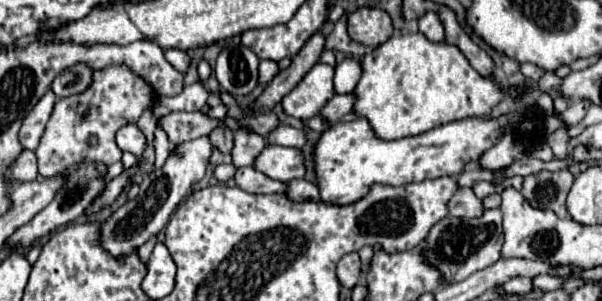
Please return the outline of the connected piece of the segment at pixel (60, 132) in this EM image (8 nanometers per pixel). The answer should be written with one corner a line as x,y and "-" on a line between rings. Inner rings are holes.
125,63
95,71
93,85
83,95
75,95
75,99
59,99
55,103
41,143
35,149
39,175
53,177
79,161
117,163
121,159
121,151
115,143
117,129
125,123
135,123
149,103
153,103
151,87

